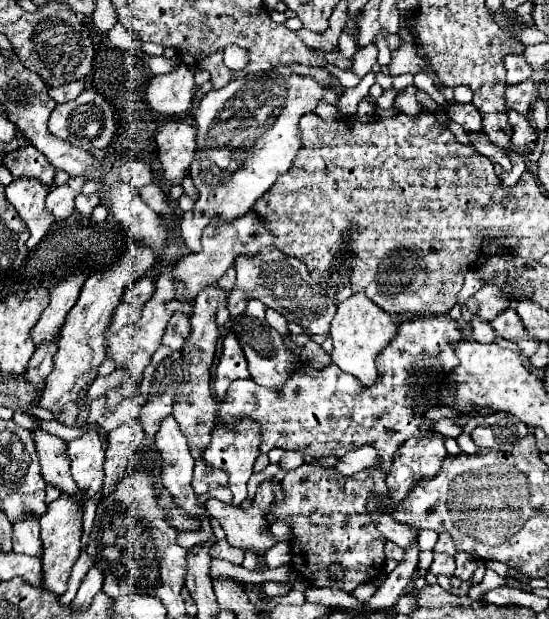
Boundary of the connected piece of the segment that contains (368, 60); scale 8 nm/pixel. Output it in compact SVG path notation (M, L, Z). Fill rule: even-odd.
M374 44L366 46L364 50L358 50L356 56L354 56L354 66L352 66L352 72L356 76L364 76L372 70L372 66L376 64L376 56L378 56L378 48Z

